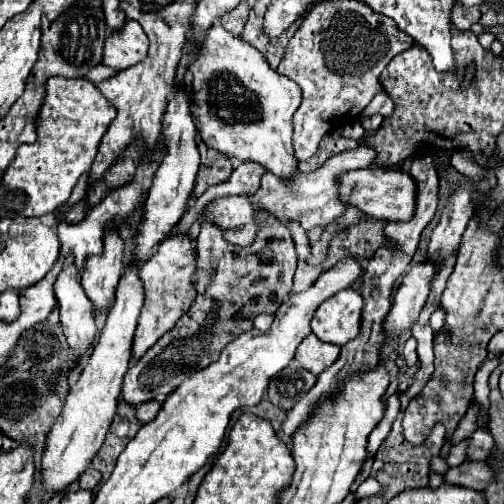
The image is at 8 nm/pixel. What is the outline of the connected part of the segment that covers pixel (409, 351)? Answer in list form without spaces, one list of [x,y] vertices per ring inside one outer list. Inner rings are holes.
[[[411,337],[405,344],[404,350],[403,350],[403,357],[407,366],[412,367],[416,365],[418,362],[418,355],[417,355],[417,342],[416,340]]]

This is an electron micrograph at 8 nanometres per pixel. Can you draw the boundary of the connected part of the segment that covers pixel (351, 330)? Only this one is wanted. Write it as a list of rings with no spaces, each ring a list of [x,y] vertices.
[[[343,289],[335,293],[317,309],[311,321],[313,333],[321,341],[329,341],[335,345],[345,345],[355,339],[361,329],[361,313],[365,301],[363,295],[355,289]]]

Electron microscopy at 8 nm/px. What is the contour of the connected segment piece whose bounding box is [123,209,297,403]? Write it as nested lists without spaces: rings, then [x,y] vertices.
[[[257,211],[255,213],[255,223],[259,227],[257,237],[253,241],[253,245],[243,247],[241,253],[235,253],[235,245],[231,245],[229,241],[223,239],[221,227],[217,227],[215,223],[203,221],[201,229],[199,229],[199,237],[197,237],[197,265],[201,271],[201,277],[197,277],[197,301],[189,307],[189,311],[183,313],[181,321],[177,321],[175,329],[171,329],[169,333],[165,333],[153,347],[147,349],[147,353],[135,361],[131,361],[129,371],[125,373],[123,379],[123,399],[129,403],[143,403],[149,399],[155,399],[157,395],[169,395],[173,389],[177,389],[177,385],[181,385],[181,381],[189,379],[193,373],[205,369],[207,365],[211,365],[213,361],[217,361],[217,357],[221,355],[221,349],[233,341],[237,335],[253,329],[253,319],[259,313],[269,313],[275,315],[275,311],[281,307],[283,301],[287,301],[291,287],[293,287],[293,273],[297,267],[297,253],[293,247],[293,239],[289,229],[271,213],[265,211]]]

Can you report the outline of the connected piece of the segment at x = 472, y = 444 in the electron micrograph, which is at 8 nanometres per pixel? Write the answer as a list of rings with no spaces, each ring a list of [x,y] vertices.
[[[479,427],[471,437],[469,437],[469,453],[467,457],[471,461],[489,461],[495,451],[495,439],[487,427]]]

